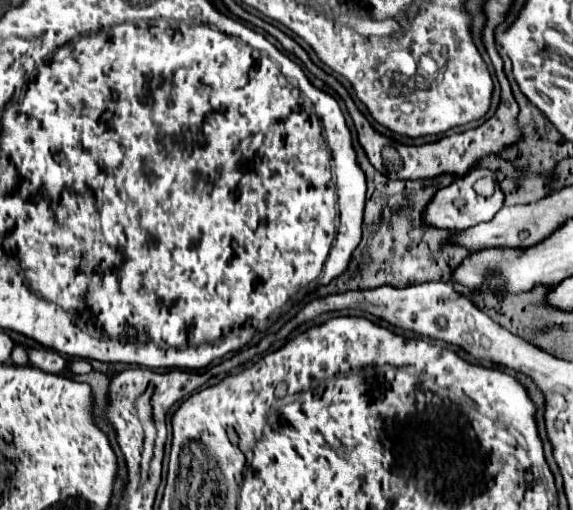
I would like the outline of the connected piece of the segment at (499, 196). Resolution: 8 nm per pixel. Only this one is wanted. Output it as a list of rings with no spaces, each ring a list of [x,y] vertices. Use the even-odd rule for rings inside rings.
[[[473,169],[469,171],[465,177],[459,177],[455,179],[451,185],[439,189],[435,193],[435,197],[427,203],[427,209],[423,209],[423,223],[425,225],[435,225],[437,229],[455,229],[455,231],[463,231],[463,229],[469,229],[477,223],[483,223],[483,221],[491,221],[493,215],[501,209],[503,205],[503,193],[499,189],[499,185],[495,183],[493,187],[493,193],[491,195],[481,195],[477,193],[477,181],[481,179],[495,179],[491,171],[487,169]]]

